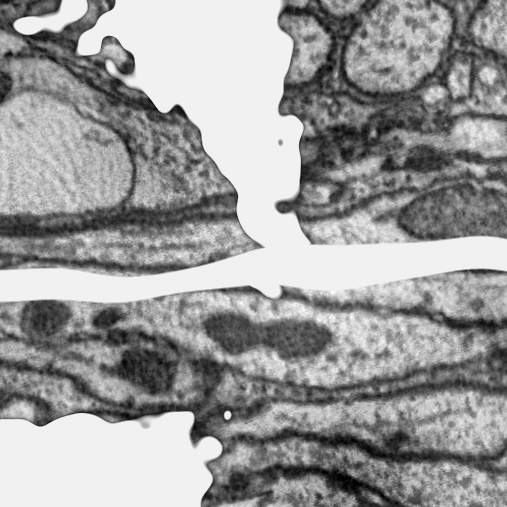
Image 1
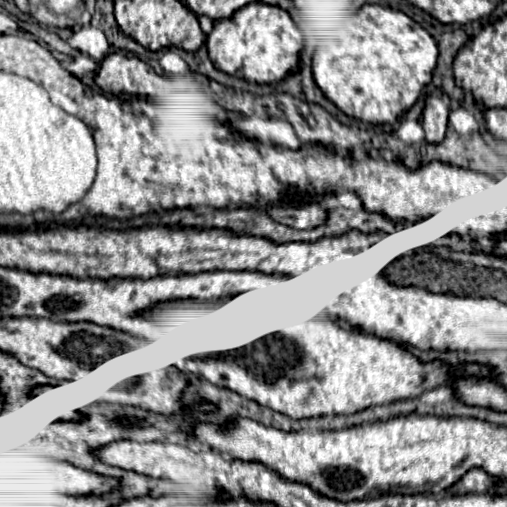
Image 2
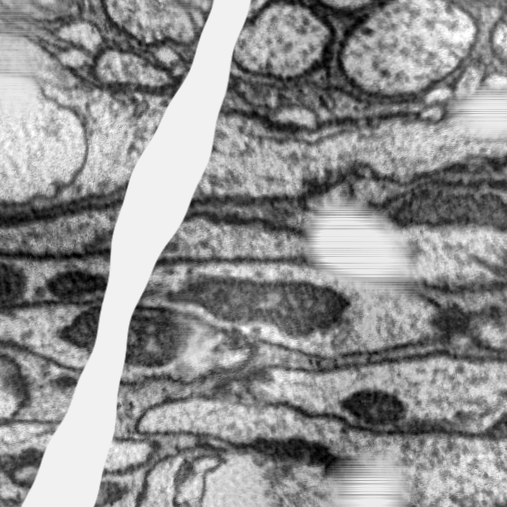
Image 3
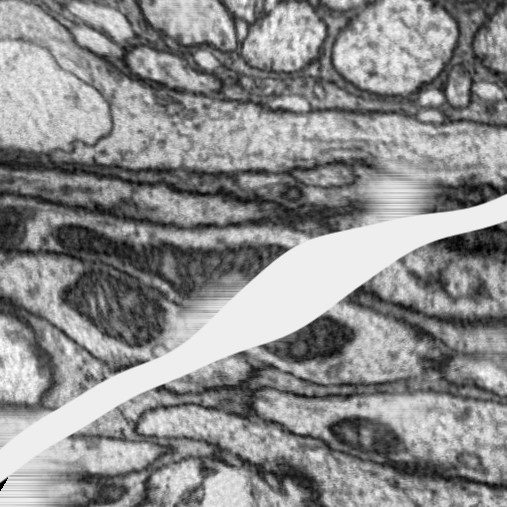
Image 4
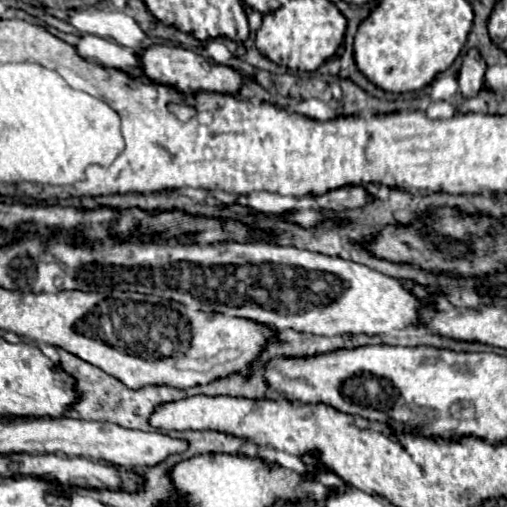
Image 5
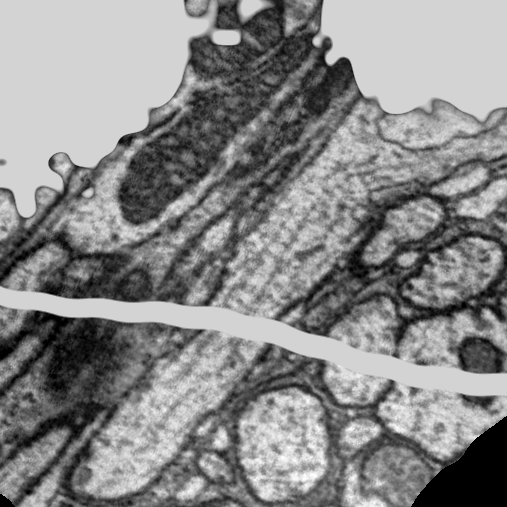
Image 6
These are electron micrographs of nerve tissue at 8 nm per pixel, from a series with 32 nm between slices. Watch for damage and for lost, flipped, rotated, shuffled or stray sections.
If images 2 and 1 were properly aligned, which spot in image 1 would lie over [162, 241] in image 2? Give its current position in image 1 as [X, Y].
[201, 232]

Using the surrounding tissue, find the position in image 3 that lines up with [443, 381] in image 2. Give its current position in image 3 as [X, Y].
[469, 325]

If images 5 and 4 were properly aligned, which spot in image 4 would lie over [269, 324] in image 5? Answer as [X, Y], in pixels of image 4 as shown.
[268, 364]

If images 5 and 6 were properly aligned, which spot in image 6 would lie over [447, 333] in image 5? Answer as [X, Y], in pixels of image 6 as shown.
[31, 261]

